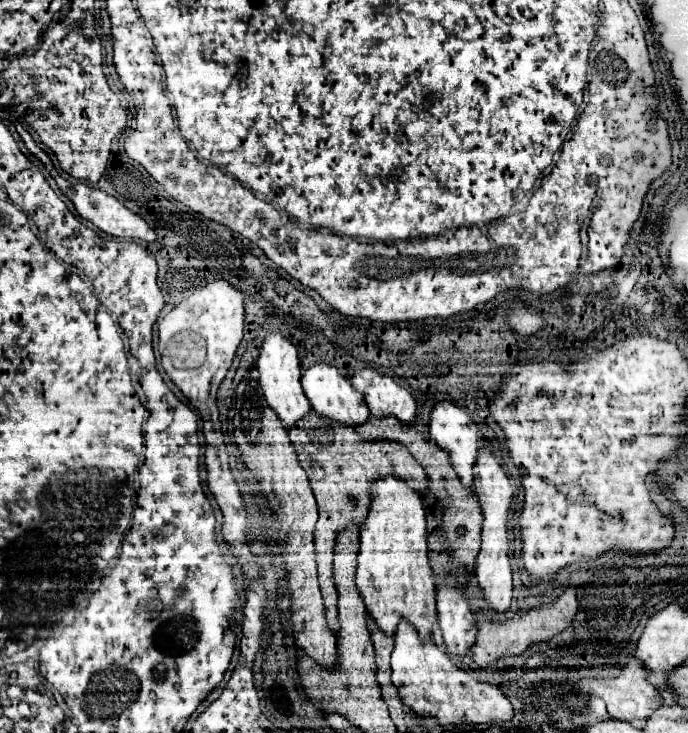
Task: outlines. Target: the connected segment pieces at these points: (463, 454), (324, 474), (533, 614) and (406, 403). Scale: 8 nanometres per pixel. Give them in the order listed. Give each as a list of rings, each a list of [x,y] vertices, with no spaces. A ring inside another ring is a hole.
[[[441,402],[439,406],[433,408],[431,412],[431,424],[429,424],[429,434],[431,440],[449,452],[449,460],[459,476],[459,480],[463,482],[463,486],[467,490],[473,492],[473,466],[475,466],[475,456],[479,450],[479,440],[481,440],[481,432],[477,428],[477,424],[471,420],[469,412],[465,408],[453,406],[451,402]]]
[[[315,412],[307,414],[307,420],[301,420],[297,426],[289,430],[291,444],[295,446],[301,458],[309,458],[311,462],[301,462],[305,468],[317,506],[319,520],[315,526],[315,554],[317,554],[317,572],[319,586],[325,604],[327,626],[333,630],[335,638],[339,638],[339,620],[337,620],[337,588],[333,582],[333,548],[337,534],[347,528],[347,524],[355,524],[361,528],[367,518],[367,508],[371,506],[371,480],[379,480],[379,476],[399,476],[407,486],[425,496],[427,476],[425,470],[415,462],[415,458],[407,452],[407,448],[399,442],[363,442],[357,432],[349,426],[341,426],[337,422],[323,416],[315,416]]]
[[[567,588],[565,594],[551,606],[529,610],[529,612],[515,614],[515,616],[503,616],[501,622],[479,622],[477,624],[479,626],[477,642],[471,648],[471,658],[475,660],[475,664],[479,668],[493,668],[495,660],[499,660],[503,656],[523,654],[529,646],[539,644],[539,642],[547,642],[553,636],[561,634],[575,618],[577,606],[579,604],[577,604],[577,596],[575,596],[575,588]]]
[[[365,368],[351,378],[353,388],[363,394],[373,418],[393,416],[403,424],[415,422],[415,400],[411,392],[401,388],[393,378],[379,374],[373,368]]]

